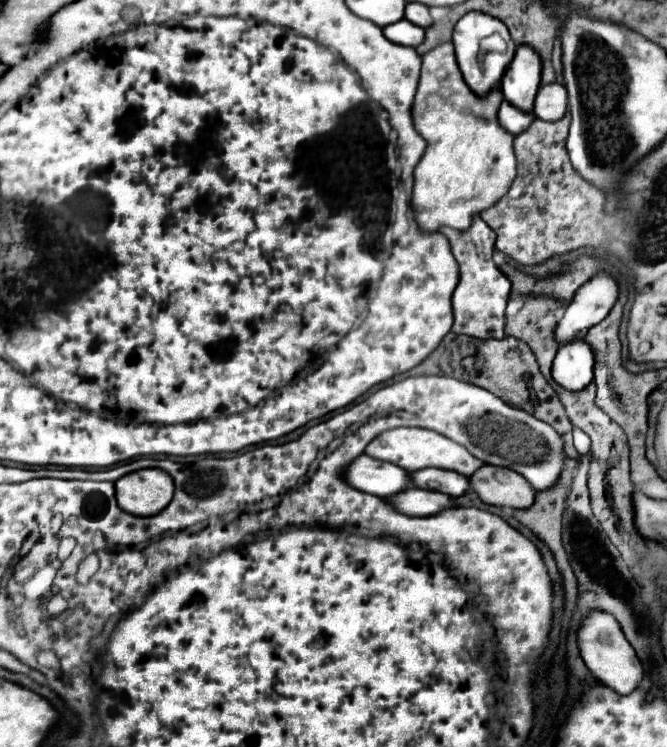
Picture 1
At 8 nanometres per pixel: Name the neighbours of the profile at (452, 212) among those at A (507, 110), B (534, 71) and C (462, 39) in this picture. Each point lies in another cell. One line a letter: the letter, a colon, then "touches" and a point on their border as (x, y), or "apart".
A: touches (499, 120)
B: touches (502, 92)
C: touches (464, 79)

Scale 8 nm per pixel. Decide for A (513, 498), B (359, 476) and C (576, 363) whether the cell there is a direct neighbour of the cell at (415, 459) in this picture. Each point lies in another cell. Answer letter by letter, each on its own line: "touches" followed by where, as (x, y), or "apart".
A: touches (477, 470)
B: touches (387, 461)
C: apart

